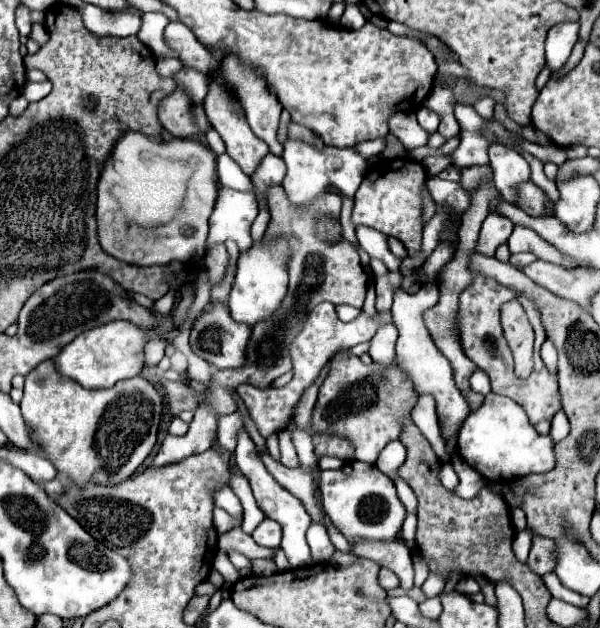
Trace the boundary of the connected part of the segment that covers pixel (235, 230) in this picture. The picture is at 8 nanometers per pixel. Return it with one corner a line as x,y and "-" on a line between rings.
222,188
210,216
210,234
206,250
212,246
234,240
240,252
248,252
252,246
250,226
258,214
258,204
254,194

